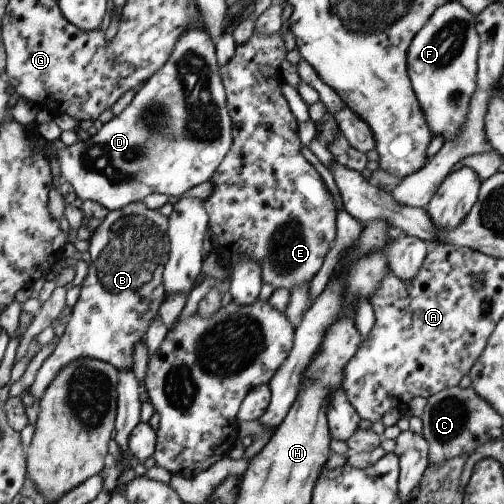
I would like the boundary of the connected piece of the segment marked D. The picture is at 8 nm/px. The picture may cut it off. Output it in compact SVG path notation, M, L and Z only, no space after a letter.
M185 27L163 66L149 76L131 102L108 122L98 124L96 134L85 141L76 140L58 154L60 181L68 182L81 201L92 200L108 211L141 201L154 192L179 198L185 190L209 181L232 143L231 121L214 43L204 28Z

